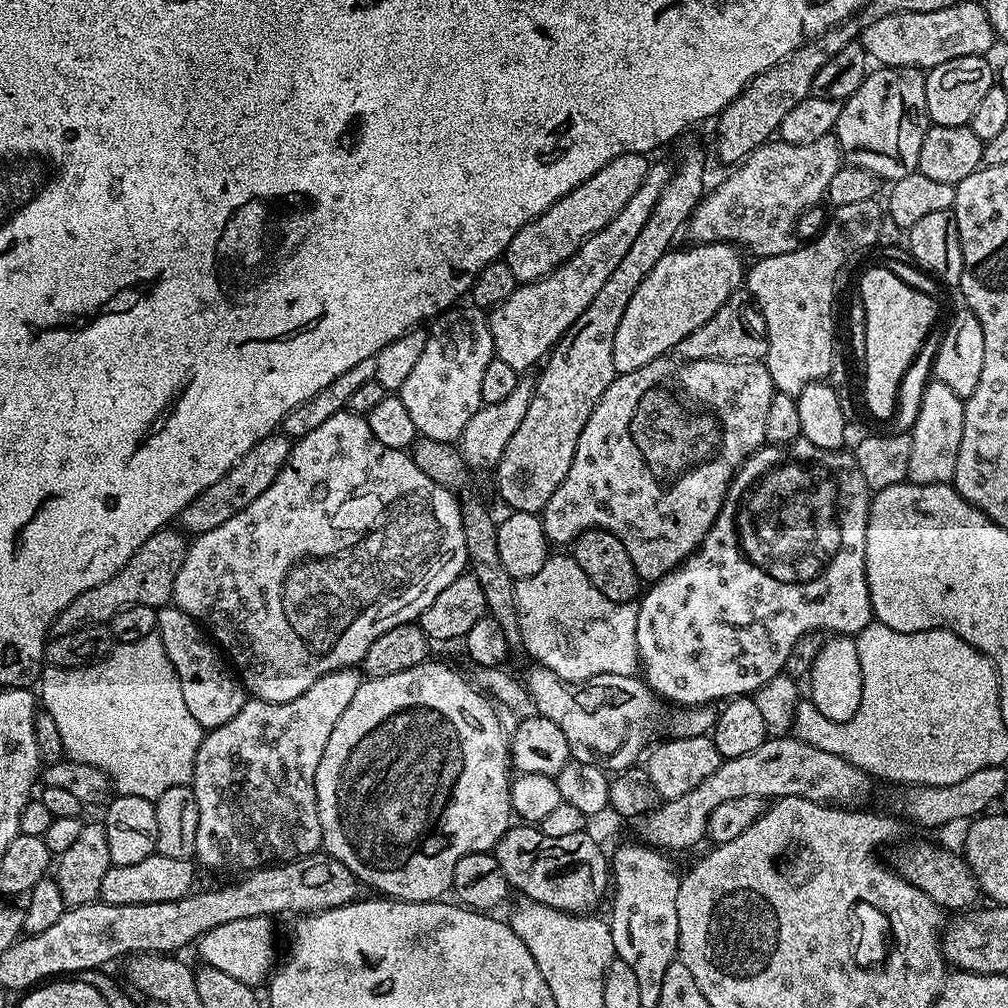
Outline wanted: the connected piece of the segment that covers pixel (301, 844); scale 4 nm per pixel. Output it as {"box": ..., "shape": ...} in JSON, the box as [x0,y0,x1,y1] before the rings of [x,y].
{"box":[190,667,361,870],"shape":[[[355,667],[339,668],[318,678],[310,690],[298,694],[298,698],[290,702],[271,704],[248,698],[238,714],[225,725],[205,731],[204,741],[198,746],[190,785],[198,802],[195,859],[201,865],[255,870],[321,851],[324,839],[316,801],[318,762],[322,762],[322,750],[326,750],[326,742],[330,742],[338,718],[342,718],[346,706],[350,706],[350,698],[358,694],[361,682],[361,673]]]}

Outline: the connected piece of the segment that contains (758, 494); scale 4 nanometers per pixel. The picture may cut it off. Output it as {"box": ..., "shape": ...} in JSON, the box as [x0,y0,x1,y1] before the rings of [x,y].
{"box":[636,438,874,709],"shape":[[[797,438],[790,444],[765,446],[753,452],[737,470],[732,484],[728,487],[728,493],[724,495],[722,510],[714,526],[710,526],[700,547],[683,564],[678,564],[675,572],[666,573],[661,580],[655,581],[649,587],[652,588],[649,592],[647,589],[639,597],[636,609],[636,641],[645,684],[649,685],[661,701],[669,700],[674,704],[672,706],[679,706],[681,709],[715,705],[716,700],[727,702],[737,696],[752,696],[760,688],[767,686],[772,678],[785,671],[784,663],[791,658],[796,643],[803,636],[808,636],[811,632],[828,632],[824,634],[839,634],[841,637],[852,638],[873,623],[874,613],[866,582],[866,526],[869,503],[870,489],[866,486],[866,478],[862,478],[862,470],[858,470],[858,462],[851,451],[822,450],[822,446],[814,446],[814,442]]]}

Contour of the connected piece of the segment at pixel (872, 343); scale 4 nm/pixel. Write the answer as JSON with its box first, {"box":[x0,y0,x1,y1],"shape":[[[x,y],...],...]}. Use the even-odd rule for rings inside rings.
{"box":[860,266,937,420],"shape":[[[885,266],[868,268],[860,276],[860,300],[864,303],[864,392],[862,391],[862,404],[876,420],[893,419],[896,408],[896,395],[899,384],[907,368],[914,363],[920,348],[928,333],[933,331],[936,320],[937,297],[928,296],[922,290],[907,285],[906,282]]]}

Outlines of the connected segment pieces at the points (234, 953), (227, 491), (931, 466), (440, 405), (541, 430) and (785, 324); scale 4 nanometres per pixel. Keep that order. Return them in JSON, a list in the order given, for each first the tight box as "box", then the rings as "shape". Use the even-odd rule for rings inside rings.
[{"box":[198,916,277,986],"shape":[[[259,916],[238,918],[238,922],[225,922],[222,926],[214,926],[214,930],[205,933],[198,941],[200,956],[204,959],[201,961],[207,967],[230,974],[230,978],[238,978],[238,982],[253,986],[263,985],[271,977],[277,963],[276,936],[272,933],[272,924],[269,917]]]},{"box":[178,434,293,537],"shape":[[[273,434],[259,440],[229,472],[214,482],[214,486],[202,490],[194,502],[185,506],[178,517],[179,527],[185,533],[198,537],[203,532],[222,526],[222,522],[234,518],[234,514],[246,510],[246,506],[250,506],[250,502],[259,498],[270,487],[270,482],[278,478],[282,466],[286,466],[288,456],[292,453],[292,445],[293,441],[283,434]]]},{"box":[908,378,964,484],"shape":[[[932,378],[922,394],[921,412],[910,435],[910,470],[908,480],[914,484],[952,484],[956,479],[958,446],[962,446],[964,400],[950,386]]]},{"box":[398,306,496,442],"shape":[[[453,306],[431,321],[426,350],[398,393],[408,416],[414,418],[417,433],[445,442],[459,441],[466,422],[482,407],[482,377],[496,351],[485,309],[459,307]]]},{"box":[494,152,705,513],"shape":[[[688,152],[681,158],[680,165],[673,167],[670,182],[666,182],[653,213],[646,218],[646,226],[642,226],[630,251],[539,369],[540,381],[535,381],[530,410],[526,410],[526,418],[522,418],[518,430],[514,430],[514,438],[506,442],[506,450],[494,469],[496,492],[511,511],[543,513],[554,490],[562,486],[562,478],[566,478],[566,470],[570,470],[570,462],[574,462],[578,438],[594,406],[598,406],[602,394],[618,375],[614,370],[614,333],[618,331],[618,322],[622,322],[622,313],[630,298],[634,298],[634,290],[642,286],[646,274],[650,274],[675,245],[672,243],[676,240],[676,231],[687,225],[689,216],[705,195],[704,156],[700,152]]]},{"box":[747,200,882,397],"shape":[[[867,200],[835,209],[831,213],[832,221],[821,230],[817,240],[812,240],[809,244],[801,243],[794,251],[786,254],[759,257],[755,261],[756,265],[753,268],[751,265],[747,269],[747,291],[754,297],[755,307],[756,304],[760,307],[760,312],[764,315],[764,324],[768,327],[766,363],[777,392],[798,397],[802,394],[802,390],[806,390],[806,386],[829,379],[834,350],[838,347],[836,320],[832,317],[832,303],[836,300],[836,279],[839,278],[844,263],[859,248],[873,247],[877,243],[882,221],[882,208],[878,205],[876,200]]]}]

